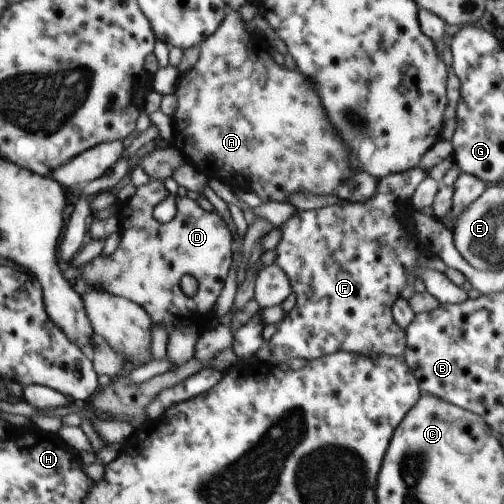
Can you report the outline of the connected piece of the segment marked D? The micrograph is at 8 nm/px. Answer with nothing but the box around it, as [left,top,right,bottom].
[84,179,234,335]

